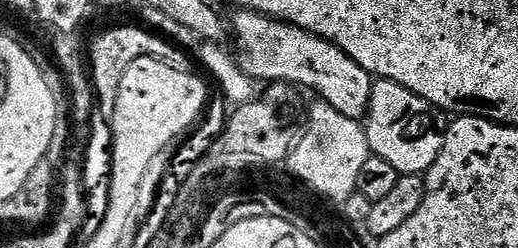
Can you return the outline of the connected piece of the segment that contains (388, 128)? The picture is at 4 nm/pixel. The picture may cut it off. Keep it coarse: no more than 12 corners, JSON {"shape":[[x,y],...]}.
{"shape":[[375,78],[364,122],[373,158],[404,177],[438,168],[443,112]]}

